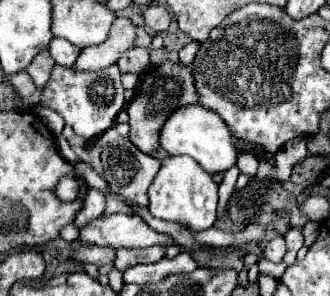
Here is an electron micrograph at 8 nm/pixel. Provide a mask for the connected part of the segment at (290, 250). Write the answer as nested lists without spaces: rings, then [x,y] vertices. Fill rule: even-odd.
[[[291,227],[287,233],[285,233],[285,241],[287,241],[287,255],[285,255],[285,263],[287,265],[293,265],[295,263],[295,255],[297,251],[303,247],[303,227]]]

